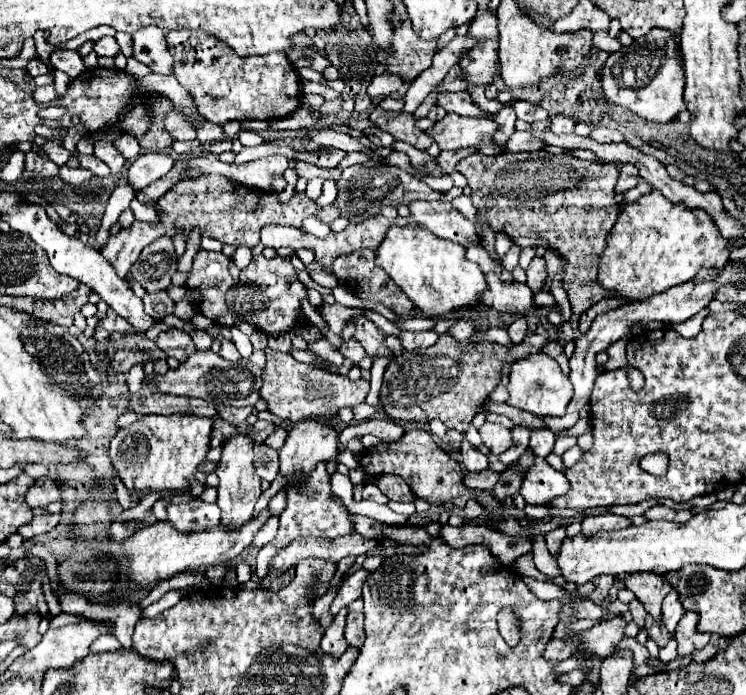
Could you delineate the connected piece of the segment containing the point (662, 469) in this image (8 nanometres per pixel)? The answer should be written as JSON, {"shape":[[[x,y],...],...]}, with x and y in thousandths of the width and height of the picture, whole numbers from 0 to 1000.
{"shape":[[[871,652],[866,658],[861,658],[858,672],[879,686],[890,686],[895,678],[895,655],[890,652]]]}

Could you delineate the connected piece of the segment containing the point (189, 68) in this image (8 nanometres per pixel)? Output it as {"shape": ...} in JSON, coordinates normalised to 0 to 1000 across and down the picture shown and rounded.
{"shape":[[[225,45],[225,71],[233,82],[233,111],[252,128],[271,165],[287,180],[332,171],[378,171],[405,148],[399,131],[399,105],[381,76],[354,82],[322,82],[306,65],[284,56],[273,45]]]}

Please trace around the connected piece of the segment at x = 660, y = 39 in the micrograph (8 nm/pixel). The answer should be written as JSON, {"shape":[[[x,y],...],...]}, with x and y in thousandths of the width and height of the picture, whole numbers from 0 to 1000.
{"shape":[[[877,42],[869,50],[853,56],[845,68],[818,76],[807,102],[810,140],[812,145],[834,151],[866,174],[890,180],[920,157],[914,142],[917,102],[912,94],[912,76],[906,73],[901,50],[895,45]]]}

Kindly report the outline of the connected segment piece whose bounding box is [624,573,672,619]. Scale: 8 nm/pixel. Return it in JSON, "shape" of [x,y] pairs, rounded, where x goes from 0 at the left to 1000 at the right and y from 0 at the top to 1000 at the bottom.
{"shape":[[[853,824],[853,827],[842,827],[836,833],[839,847],[845,847],[853,862],[861,865],[863,876],[877,888],[877,891],[887,891],[887,862],[901,850],[901,845],[887,833],[887,827],[877,827],[877,824]]]}

